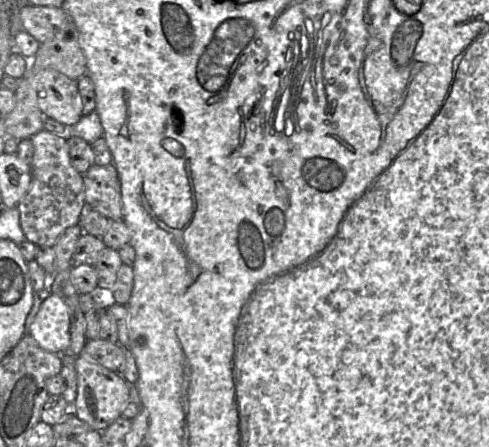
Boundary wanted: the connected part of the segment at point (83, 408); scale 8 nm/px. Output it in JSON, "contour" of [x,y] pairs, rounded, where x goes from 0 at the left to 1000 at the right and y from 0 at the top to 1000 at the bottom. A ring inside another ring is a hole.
{"contour":[[[176,792],[153,803],[157,830],[157,886],[145,919],[168,942],[198,964],[213,964],[249,931],[266,897],[266,861],[254,843],[200,814]]]}

